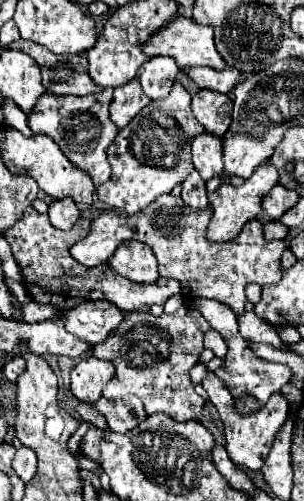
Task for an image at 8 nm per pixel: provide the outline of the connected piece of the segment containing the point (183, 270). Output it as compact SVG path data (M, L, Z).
M164 194L138 214L118 214L114 210L100 214L92 220L90 234L70 248L74 260L84 266L98 266L106 262L114 250L128 242L144 242L152 248L160 276L174 278L180 282L182 296L190 298L216 298L232 308L236 316L244 314L244 290L250 282L260 286L276 284L282 278L280 256L286 250L284 240L266 240L262 222L258 218L246 222L244 230L230 242L212 244L206 238L206 226L212 217L210 206L204 210L192 210L182 202L180 196Z

